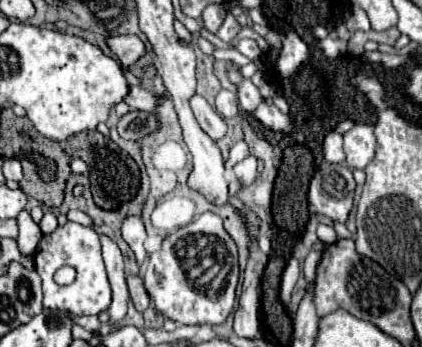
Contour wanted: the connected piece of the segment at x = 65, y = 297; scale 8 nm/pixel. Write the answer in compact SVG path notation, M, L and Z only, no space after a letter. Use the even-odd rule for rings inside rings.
M67 222L57 226L51 236L43 236L41 244L33 256L35 270L43 280L43 308L65 308L75 316L83 314L99 314L111 304L111 288L105 274L105 266L101 260L101 244L97 240L97 232L85 228L75 222ZM61 266L73 266L77 270L77 280L71 286L57 286L53 282L53 272Z

